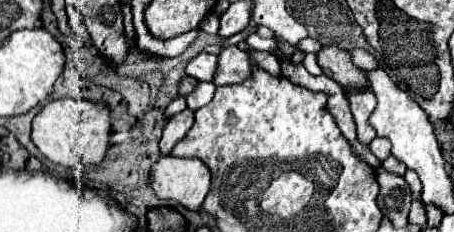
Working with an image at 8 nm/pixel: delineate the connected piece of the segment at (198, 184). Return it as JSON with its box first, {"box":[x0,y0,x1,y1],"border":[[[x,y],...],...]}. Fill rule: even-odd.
{"box":[150,156,210,210],"border":[[[162,156],[150,172],[150,186],[158,198],[176,200],[198,210],[210,190],[210,172],[198,158]]]}

